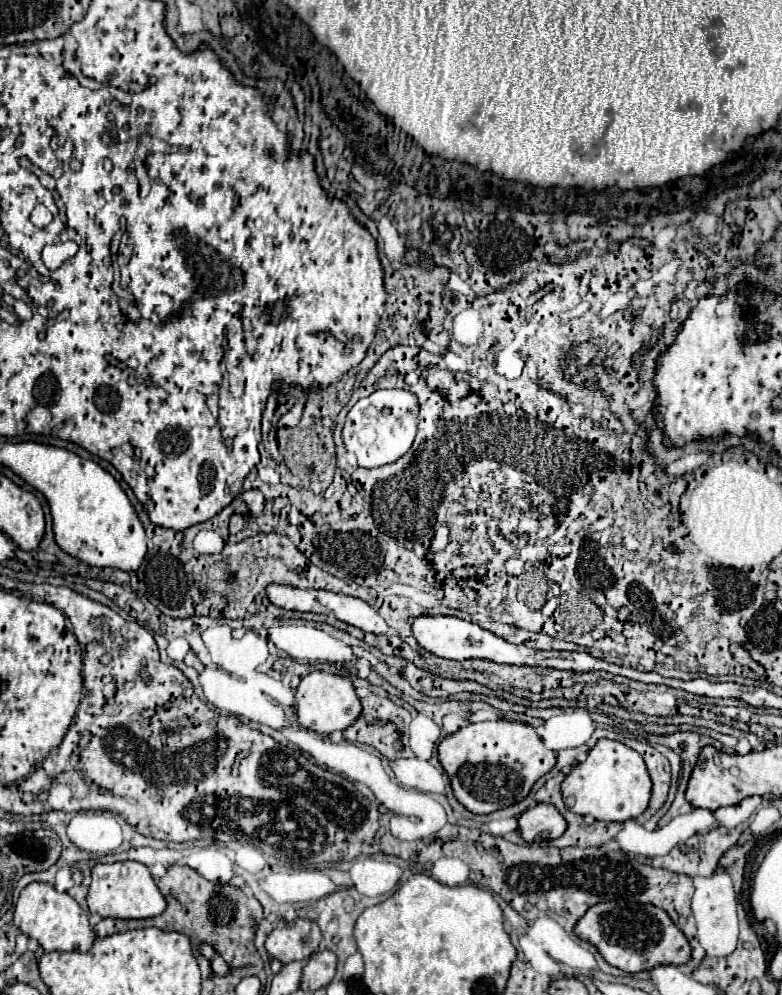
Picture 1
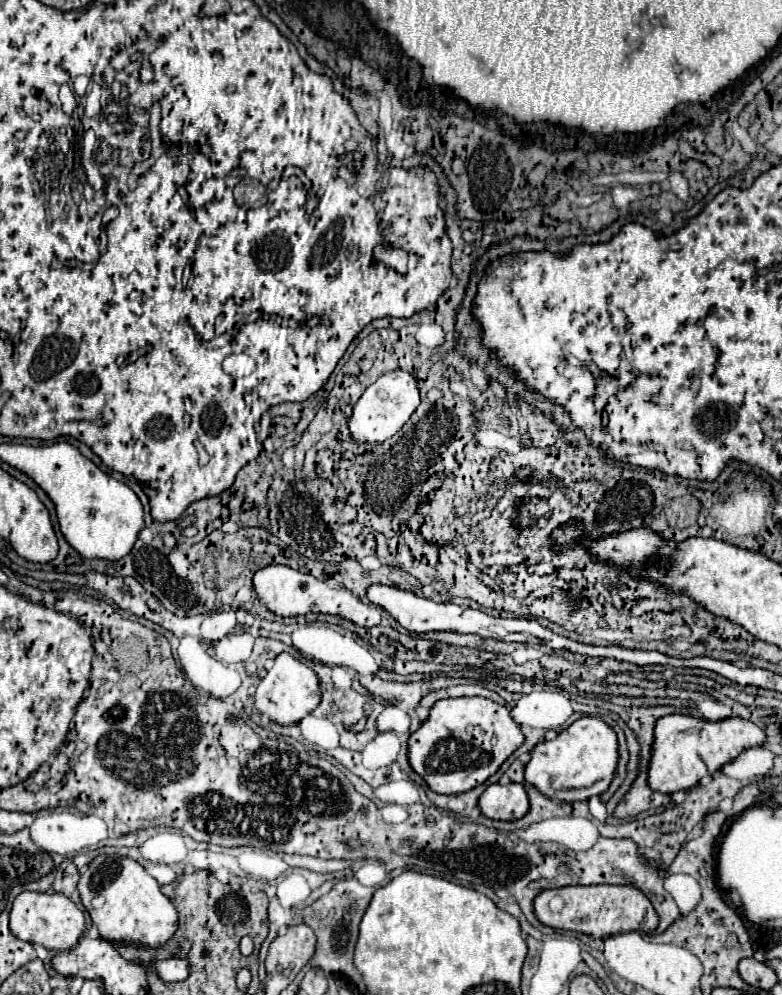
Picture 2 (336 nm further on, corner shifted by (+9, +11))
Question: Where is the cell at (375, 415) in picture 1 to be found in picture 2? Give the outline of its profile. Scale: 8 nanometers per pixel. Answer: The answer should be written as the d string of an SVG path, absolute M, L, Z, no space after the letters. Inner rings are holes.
M400 368L386 372L374 384L370 384L360 396L360 400L356 402L350 418L350 434L358 442L368 442L368 444L384 442L392 438L404 426L404 422L408 422L408 418L418 408L418 404L420 404L420 396L418 396L416 378Z

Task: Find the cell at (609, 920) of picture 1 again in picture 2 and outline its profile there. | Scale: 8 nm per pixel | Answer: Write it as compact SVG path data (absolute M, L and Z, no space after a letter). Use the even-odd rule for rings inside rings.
M564 886L540 892L534 900L536 918L550 928L590 934L594 938L608 938L622 932L648 934L658 926L658 916L650 900L634 886Z

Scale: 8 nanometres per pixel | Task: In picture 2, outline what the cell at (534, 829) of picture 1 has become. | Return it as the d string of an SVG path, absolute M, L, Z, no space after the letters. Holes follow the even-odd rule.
M510 782L488 786L478 800L478 808L492 820L518 820L528 812L530 804L522 784Z

